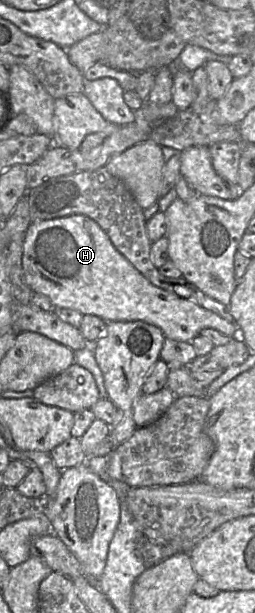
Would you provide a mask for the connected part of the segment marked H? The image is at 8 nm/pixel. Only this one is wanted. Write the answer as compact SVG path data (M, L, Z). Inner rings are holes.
M85 215L31 222L23 237L22 268L25 281L34 294L47 296L57 309L77 310L82 315L98 316L105 322L143 321L161 329L165 338L180 342L192 342L206 328L215 329L228 337L233 337L238 331L233 321L153 285L117 251L105 231Z

